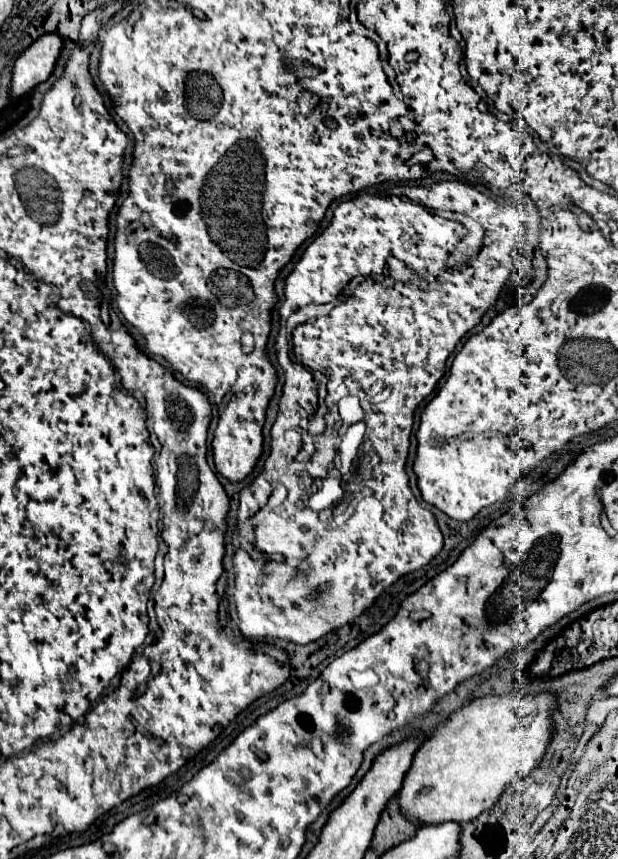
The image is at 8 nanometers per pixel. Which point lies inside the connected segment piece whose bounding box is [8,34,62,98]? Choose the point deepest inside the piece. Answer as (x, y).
(35, 64)

